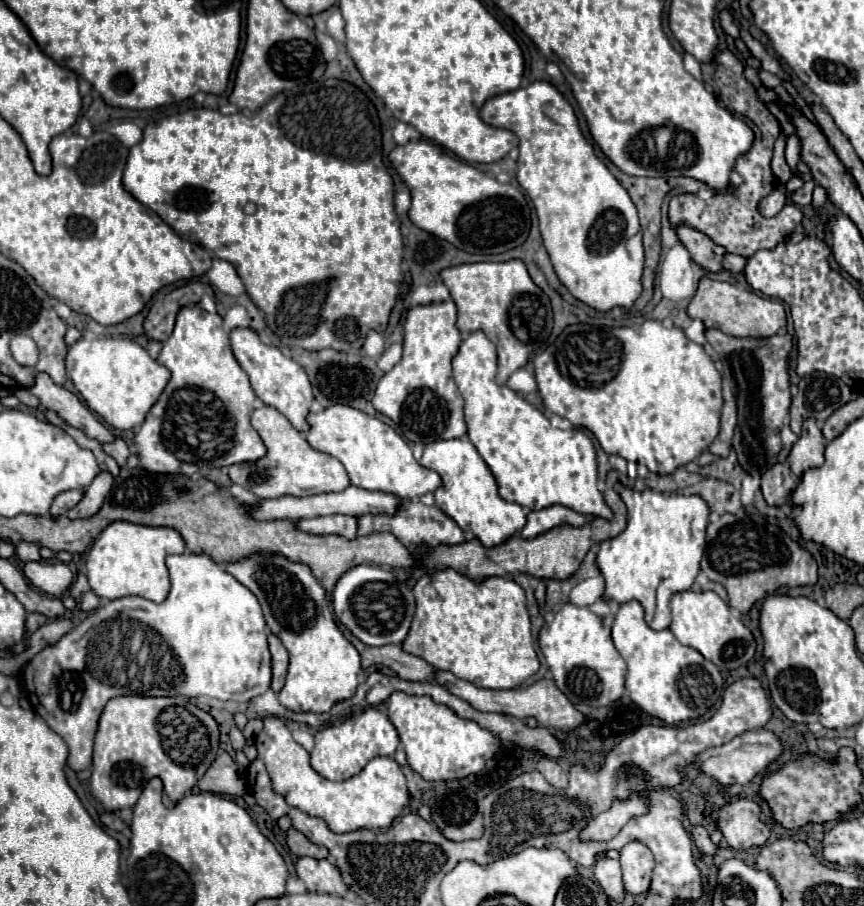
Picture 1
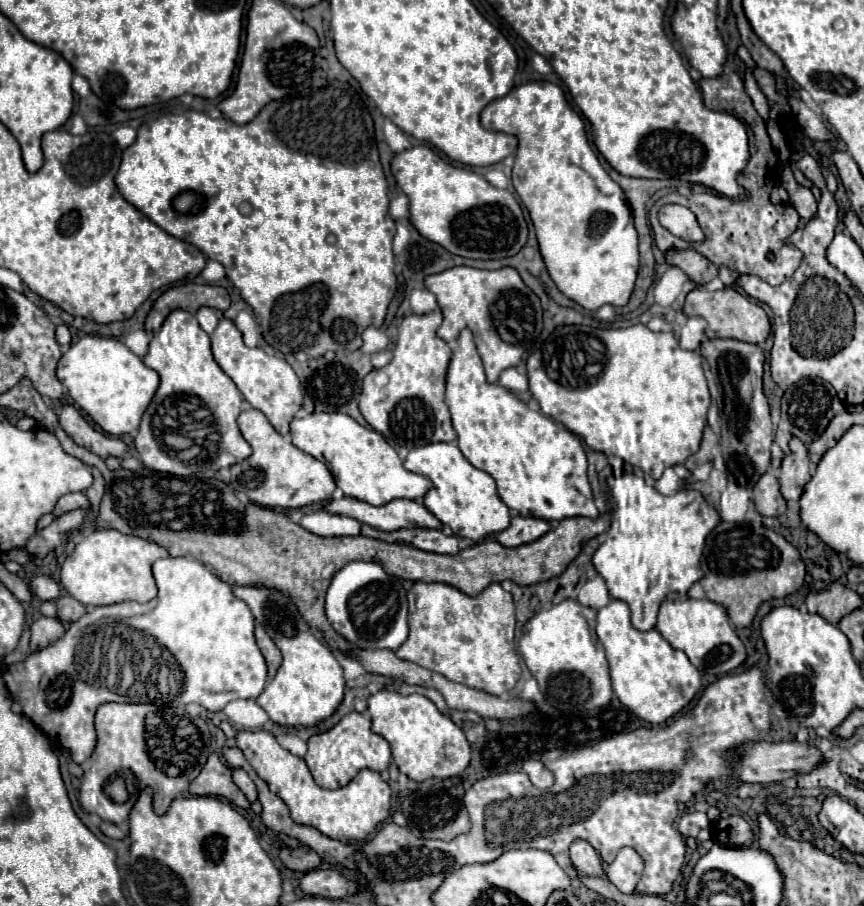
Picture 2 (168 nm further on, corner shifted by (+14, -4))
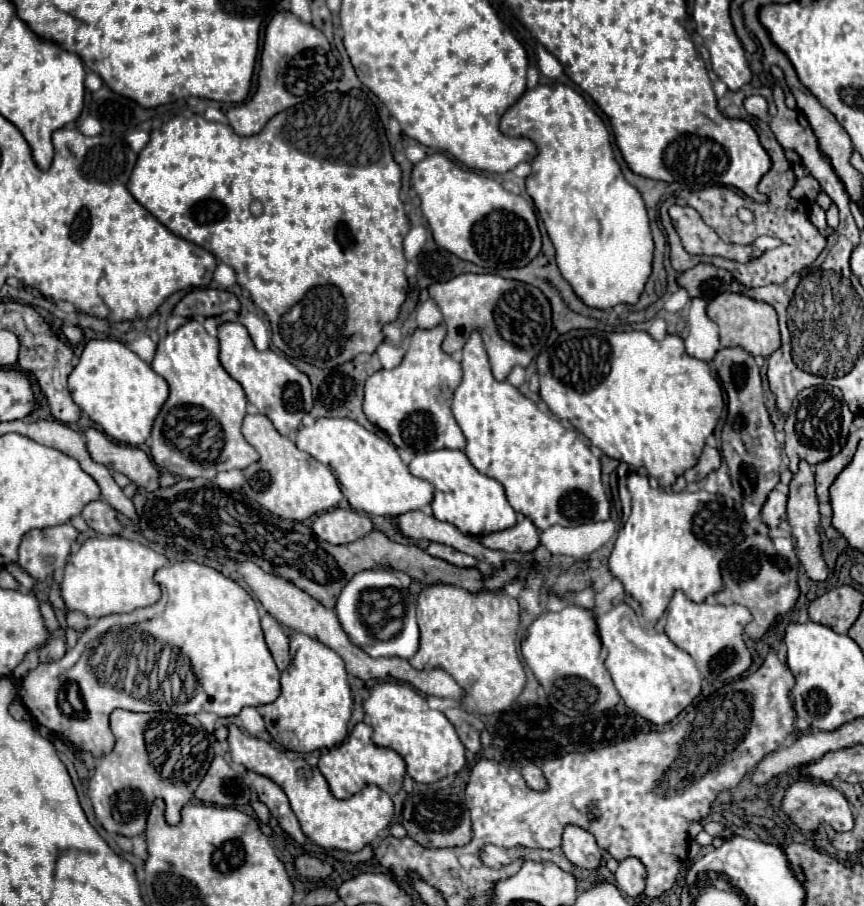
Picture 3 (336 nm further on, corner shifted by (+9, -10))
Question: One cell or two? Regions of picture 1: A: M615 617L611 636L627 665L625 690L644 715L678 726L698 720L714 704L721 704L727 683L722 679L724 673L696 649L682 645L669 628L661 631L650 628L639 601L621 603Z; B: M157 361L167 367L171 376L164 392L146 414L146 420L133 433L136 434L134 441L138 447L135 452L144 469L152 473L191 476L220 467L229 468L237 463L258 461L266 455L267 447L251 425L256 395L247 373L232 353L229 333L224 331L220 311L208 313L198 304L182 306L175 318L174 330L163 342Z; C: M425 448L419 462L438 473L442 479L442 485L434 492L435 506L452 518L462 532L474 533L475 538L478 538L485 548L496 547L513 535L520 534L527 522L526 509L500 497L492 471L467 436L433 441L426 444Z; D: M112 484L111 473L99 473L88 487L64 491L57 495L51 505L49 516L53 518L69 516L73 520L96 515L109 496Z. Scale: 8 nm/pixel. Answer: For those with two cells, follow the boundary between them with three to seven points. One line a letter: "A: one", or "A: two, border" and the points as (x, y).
A: one
B: one
C: one
D: two, border (85, 488), (80, 500), (66, 513), (67, 515)

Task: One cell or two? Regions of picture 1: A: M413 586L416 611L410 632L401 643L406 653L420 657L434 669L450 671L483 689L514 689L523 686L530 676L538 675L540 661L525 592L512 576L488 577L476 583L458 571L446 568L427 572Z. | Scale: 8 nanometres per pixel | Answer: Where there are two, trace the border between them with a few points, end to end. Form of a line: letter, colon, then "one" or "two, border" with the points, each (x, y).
A: one

